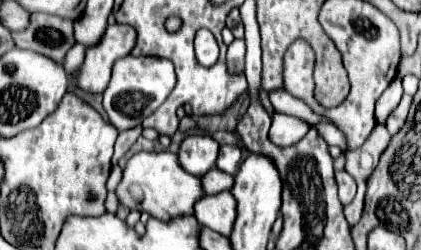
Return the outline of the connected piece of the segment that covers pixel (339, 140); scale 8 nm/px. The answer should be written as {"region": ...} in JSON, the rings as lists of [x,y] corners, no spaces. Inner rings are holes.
{"region":[[[315,124],[315,128],[319,130],[319,134],[323,134],[323,138],[327,140],[329,146],[339,146],[341,152],[347,152],[349,144],[347,144],[345,134],[343,134],[339,128],[335,128],[335,126],[331,126],[331,124]]]}

